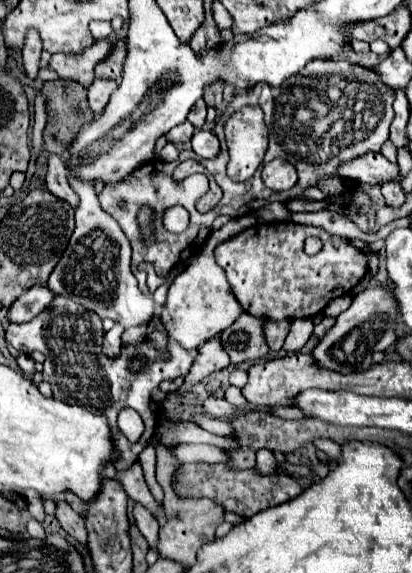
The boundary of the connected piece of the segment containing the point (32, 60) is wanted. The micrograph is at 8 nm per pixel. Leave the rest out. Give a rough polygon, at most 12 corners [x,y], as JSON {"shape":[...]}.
{"shape":[[28,30],[22,62],[32,80],[38,76],[40,34]]}

